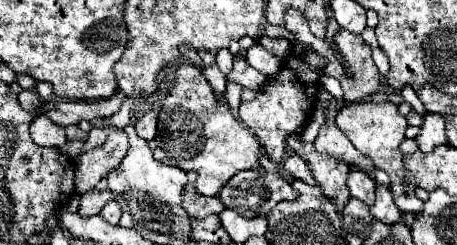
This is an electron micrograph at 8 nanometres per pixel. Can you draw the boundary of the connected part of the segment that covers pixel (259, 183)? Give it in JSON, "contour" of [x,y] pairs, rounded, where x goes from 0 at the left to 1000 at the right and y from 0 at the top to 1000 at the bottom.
{"contour":[[[571,641],[571,690],[540,690],[540,698],[523,698],[519,714],[510,714],[497,755],[479,780],[479,812],[492,829],[497,853],[519,861],[532,886],[580,886],[611,820],[624,812],[646,812],[650,788],[637,763],[637,747],[611,706],[606,673],[589,649],[589,641]]]}

